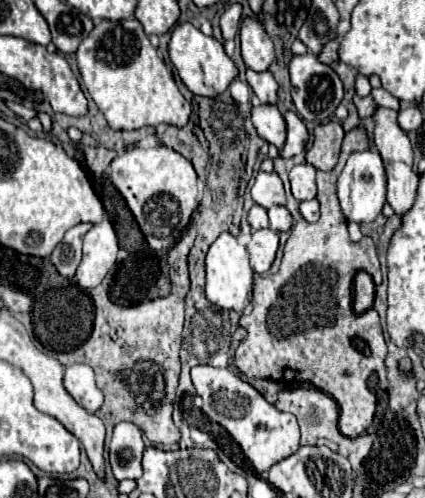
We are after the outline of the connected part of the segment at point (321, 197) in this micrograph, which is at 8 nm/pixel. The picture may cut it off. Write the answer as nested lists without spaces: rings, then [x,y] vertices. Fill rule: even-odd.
[[[362,125],[354,127],[346,133],[342,143],[342,153],[332,171],[318,171],[316,185],[318,185],[318,201],[320,201],[320,219],[312,225],[308,225],[302,218],[292,227],[290,237],[284,245],[284,257],[282,265],[276,275],[258,275],[254,277],[254,291],[252,291],[252,311],[248,315],[240,317],[240,325],[248,331],[248,337],[240,343],[236,349],[236,367],[246,377],[260,377],[260,379],[274,379],[274,381],[308,381],[314,387],[328,393],[336,403],[340,405],[340,431],[346,437],[358,437],[362,435],[376,411],[378,397],[368,387],[368,377],[372,375],[368,371],[368,355],[363,353],[350,337],[346,335],[346,313],[356,315],[352,311],[352,281],[356,273],[370,273],[376,279],[382,279],[380,275],[380,263],[376,257],[376,247],[372,239],[362,239],[360,243],[352,243],[346,229],[346,217],[338,205],[336,197],[336,179],[354,151],[366,151],[368,149],[368,135]]]

